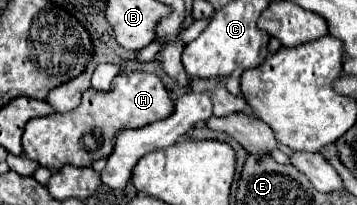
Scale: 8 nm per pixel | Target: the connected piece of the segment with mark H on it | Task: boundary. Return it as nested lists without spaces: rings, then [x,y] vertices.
[[[121,72],[113,78],[107,92],[97,92],[93,88],[85,90],[83,102],[67,114],[51,114],[43,118],[33,118],[25,126],[23,152],[27,158],[59,170],[65,164],[89,166],[91,160],[107,158],[113,152],[115,138],[121,130],[143,128],[157,118],[167,118],[173,114],[173,100],[163,80],[149,72]]]

